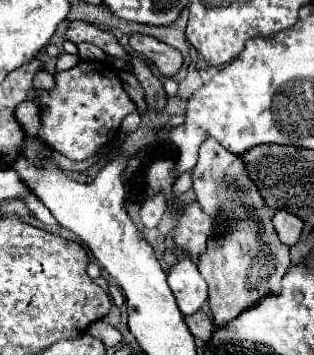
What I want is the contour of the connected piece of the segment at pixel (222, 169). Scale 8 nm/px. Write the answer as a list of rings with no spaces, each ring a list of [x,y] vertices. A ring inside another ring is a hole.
[[[207,139],[199,149],[199,161],[197,161],[195,173],[193,173],[193,189],[195,189],[195,197],[201,203],[205,213],[229,215],[233,219],[233,225],[229,225],[227,235],[209,241],[205,255],[199,257],[199,265],[197,265],[201,277],[205,279],[205,283],[209,287],[211,321],[217,327],[225,327],[225,323],[229,323],[229,319],[235,319],[237,315],[241,315],[241,311],[249,309],[249,305],[253,307],[253,303],[257,303],[257,299],[263,299],[265,295],[281,293],[281,279],[283,279],[285,271],[289,269],[289,247],[281,245],[281,241],[277,239],[277,233],[271,225],[271,217],[275,211],[269,209],[265,205],[265,201],[261,199],[261,195],[257,193],[257,187],[251,183],[247,169],[241,163],[241,157],[225,151],[225,147],[221,147],[215,139]]]

